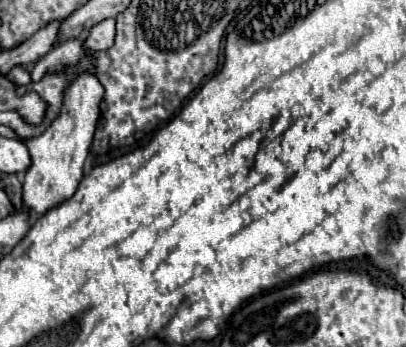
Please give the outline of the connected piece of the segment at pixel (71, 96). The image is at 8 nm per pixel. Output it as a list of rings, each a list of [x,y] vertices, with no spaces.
[[[92,71],[78,73],[66,87],[62,109],[52,121],[52,125],[38,137],[22,139],[32,157],[32,163],[24,175],[24,207],[32,213],[44,213],[56,207],[64,199],[70,199],[74,195],[74,189],[78,189],[100,117],[102,97],[104,89],[98,77]]]

